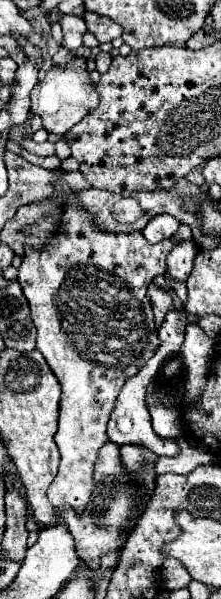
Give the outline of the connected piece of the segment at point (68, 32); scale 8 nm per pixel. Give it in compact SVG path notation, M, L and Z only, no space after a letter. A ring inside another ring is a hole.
M61 17L61 27L63 27L63 47L69 51L75 51L81 47L81 37L83 37L83 19L79 17Z

